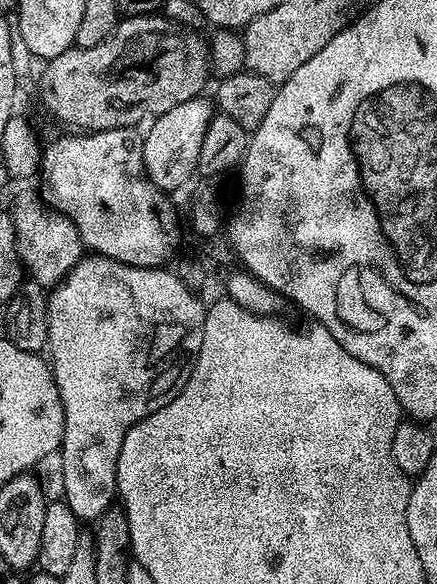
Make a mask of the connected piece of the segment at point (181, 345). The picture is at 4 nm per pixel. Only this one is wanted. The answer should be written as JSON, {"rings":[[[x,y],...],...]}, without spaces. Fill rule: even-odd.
{"rings":[[[89,253],[77,259],[77,261],[64,272],[63,278],[53,288],[55,288],[54,291],[49,291],[47,295],[47,359],[53,368],[53,380],[59,391],[59,397],[63,405],[63,413],[67,416],[68,422],[70,424],[85,423],[85,427],[77,427],[74,431],[72,428],[71,431],[71,435],[85,442],[85,447],[73,447],[72,438],[69,437],[61,440],[59,456],[61,455],[61,483],[65,486],[65,495],[63,495],[63,499],[64,502],[69,504],[69,508],[77,514],[78,518],[84,520],[87,518],[90,519],[90,521],[96,521],[101,518],[101,515],[105,511],[109,510],[111,506],[111,500],[109,500],[109,498],[114,498],[115,495],[115,488],[117,486],[117,462],[119,461],[119,449],[123,449],[123,437],[127,437],[127,433],[135,424],[139,421],[143,421],[143,417],[147,417],[151,413],[155,413],[155,409],[167,405],[183,389],[183,385],[189,376],[191,357],[196,357],[201,348],[203,325],[205,323],[205,312],[207,307],[204,302],[201,304],[199,300],[195,299],[193,297],[195,295],[189,292],[180,276],[173,271],[172,273],[169,272],[169,269],[127,265],[126,263],[120,263],[118,259],[112,259],[111,257],[98,253]],[[169,287],[173,291],[178,291],[178,293],[182,295],[181,299],[169,299]]]}

